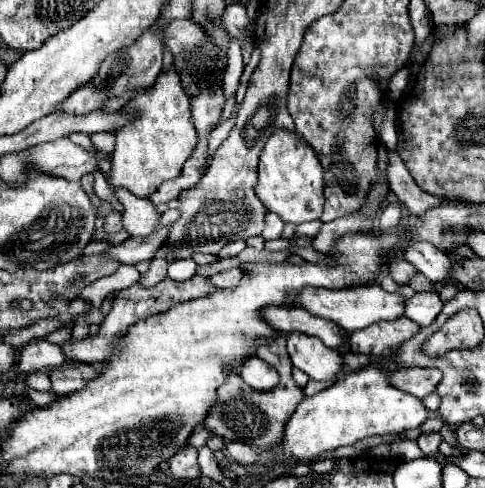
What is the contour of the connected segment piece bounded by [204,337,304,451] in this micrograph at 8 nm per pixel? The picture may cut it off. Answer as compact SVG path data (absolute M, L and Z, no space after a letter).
M286 337L278 339L257 339L256 355L270 363L280 376L280 382L274 391L262 393L262 391L252 391L246 395L248 385L242 383L242 377L236 377L236 373L228 375L228 381L224 387L218 391L218 401L216 407L212 407L204 427L214 431L216 435L224 437L224 441L240 441L246 445L256 445L260 449L272 449L276 447L282 437L284 437L284 425L288 423L292 411L298 407L298 403L304 399L302 387L292 379L292 361L288 359L286 353Z

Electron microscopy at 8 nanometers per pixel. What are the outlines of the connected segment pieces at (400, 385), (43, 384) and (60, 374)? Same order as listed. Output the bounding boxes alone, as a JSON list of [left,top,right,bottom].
[[390,367,442,399],[26,373,50,391],[50,367,96,395]]

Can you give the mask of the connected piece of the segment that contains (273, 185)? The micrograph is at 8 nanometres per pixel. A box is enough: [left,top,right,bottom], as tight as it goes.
[256,131,324,223]

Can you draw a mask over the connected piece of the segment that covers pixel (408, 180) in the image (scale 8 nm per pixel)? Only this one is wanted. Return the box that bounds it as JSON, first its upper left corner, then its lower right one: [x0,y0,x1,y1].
[388,151,444,215]

